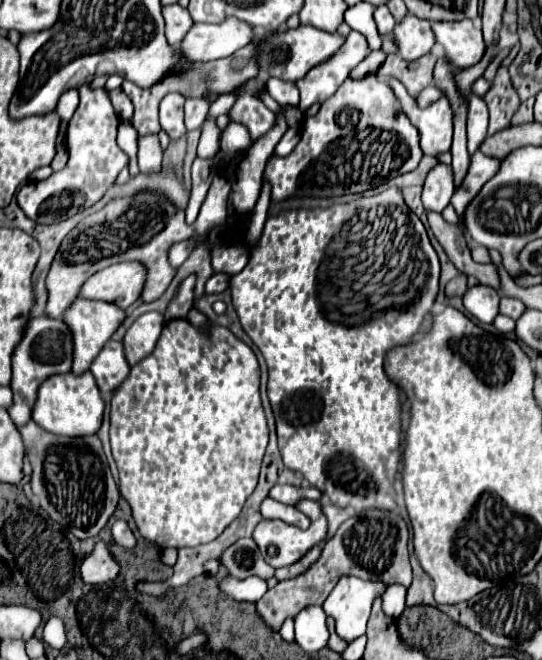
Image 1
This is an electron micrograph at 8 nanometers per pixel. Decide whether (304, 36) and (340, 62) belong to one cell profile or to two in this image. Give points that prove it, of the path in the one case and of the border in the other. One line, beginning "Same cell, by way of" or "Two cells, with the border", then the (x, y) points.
Two cells, with the border (296, 82), (307, 75), (313, 67), (318, 67), (321, 63), (325, 63), (336, 52), (339, 52), (346, 41)

